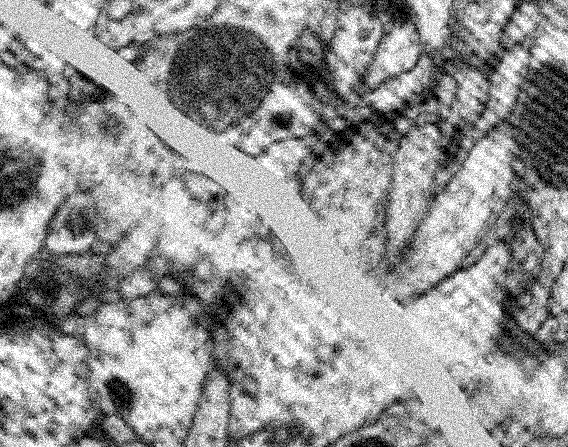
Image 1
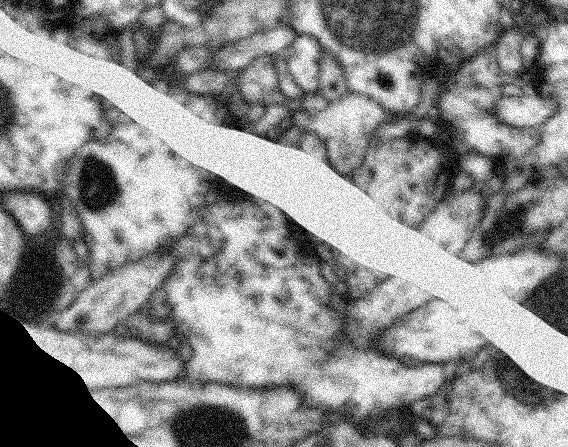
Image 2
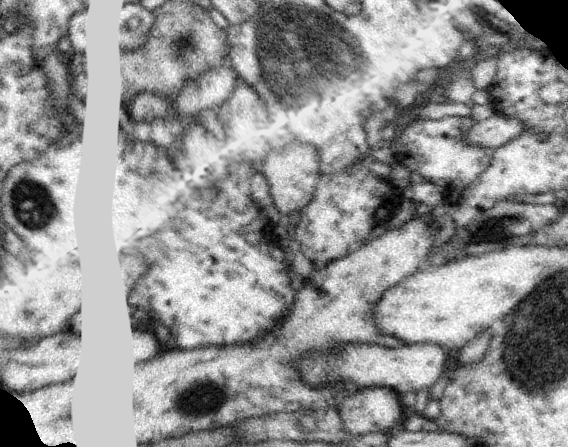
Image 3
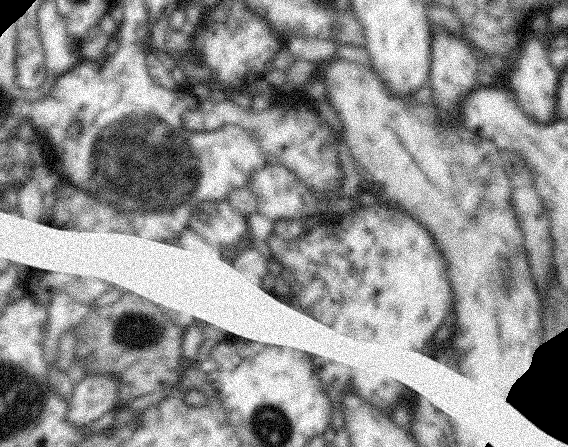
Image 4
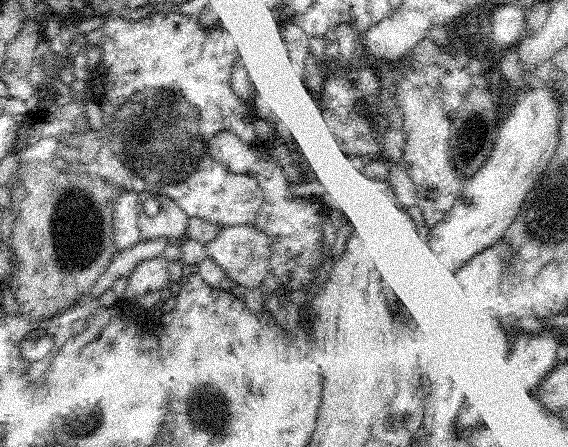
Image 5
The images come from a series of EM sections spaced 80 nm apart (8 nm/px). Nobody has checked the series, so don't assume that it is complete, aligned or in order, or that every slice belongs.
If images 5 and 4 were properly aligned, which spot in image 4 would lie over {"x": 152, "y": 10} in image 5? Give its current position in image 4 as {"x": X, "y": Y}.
{"x": 52, "y": 81}

